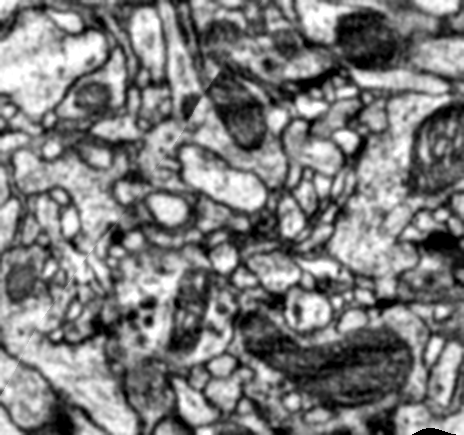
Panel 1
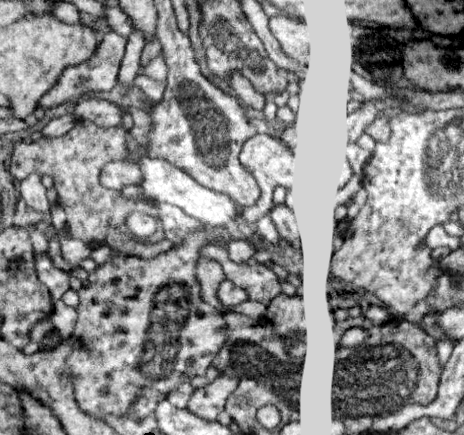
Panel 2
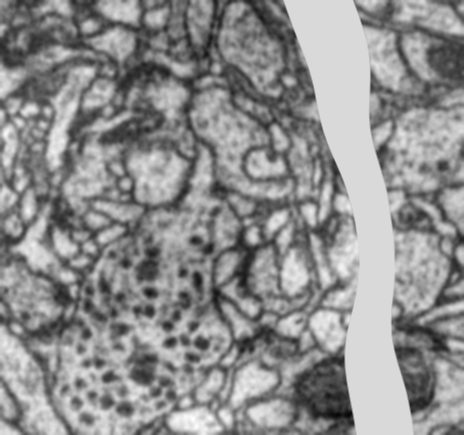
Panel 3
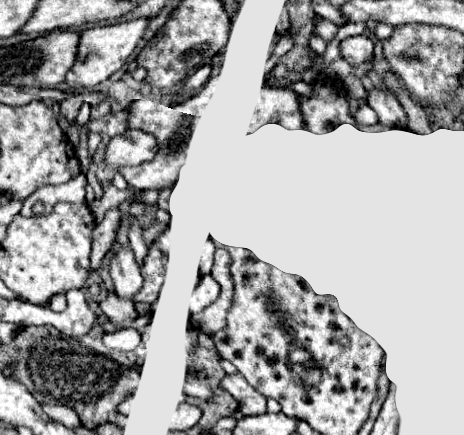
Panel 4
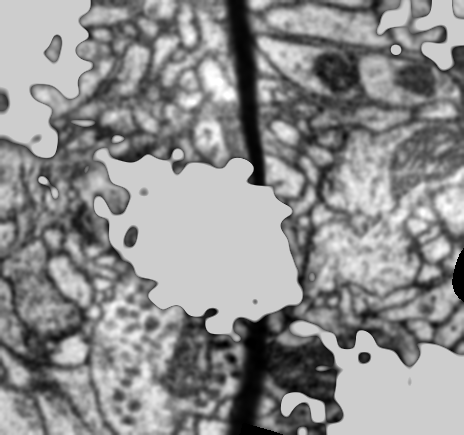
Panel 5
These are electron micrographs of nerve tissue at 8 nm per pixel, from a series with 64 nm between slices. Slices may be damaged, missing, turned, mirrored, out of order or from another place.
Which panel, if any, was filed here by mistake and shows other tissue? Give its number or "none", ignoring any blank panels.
none

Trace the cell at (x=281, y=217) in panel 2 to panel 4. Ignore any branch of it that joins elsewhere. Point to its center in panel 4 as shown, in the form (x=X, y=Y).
(x=104, y=234)

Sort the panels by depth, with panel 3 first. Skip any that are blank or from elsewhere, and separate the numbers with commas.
3, 4, 5, 2, 1

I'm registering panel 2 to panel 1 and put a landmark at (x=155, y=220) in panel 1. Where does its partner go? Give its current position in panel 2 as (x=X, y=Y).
(x=128, y=235)

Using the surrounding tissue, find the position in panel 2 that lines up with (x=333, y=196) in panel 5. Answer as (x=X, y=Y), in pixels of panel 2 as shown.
(x=375, y=183)

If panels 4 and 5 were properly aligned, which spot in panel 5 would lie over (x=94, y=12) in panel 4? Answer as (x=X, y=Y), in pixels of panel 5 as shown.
(x=325, y=32)

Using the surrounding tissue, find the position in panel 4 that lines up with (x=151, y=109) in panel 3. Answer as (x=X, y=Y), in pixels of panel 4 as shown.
(x=328, y=114)

